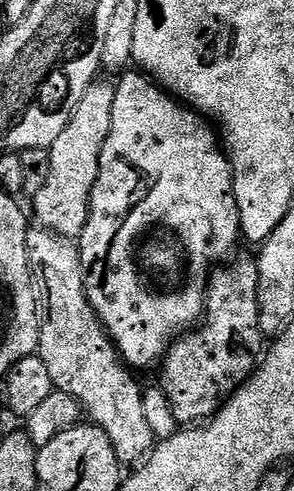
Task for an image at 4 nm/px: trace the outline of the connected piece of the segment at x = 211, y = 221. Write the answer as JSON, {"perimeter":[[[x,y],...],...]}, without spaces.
{"perimeter":[[[124,71],[120,75],[124,76],[115,84],[113,122],[109,126],[109,138],[105,138],[105,146],[101,150],[101,166],[99,167],[99,177],[93,186],[89,218],[85,222],[85,230],[77,238],[77,243],[81,254],[85,294],[93,306],[93,310],[99,315],[99,320],[106,328],[107,335],[115,341],[123,363],[132,369],[140,370],[139,368],[151,368],[154,364],[156,367],[162,361],[173,341],[188,330],[194,329],[202,321],[207,302],[207,281],[213,271],[213,266],[226,261],[232,255],[230,252],[234,250],[235,243],[241,240],[241,225],[239,211],[235,205],[231,162],[226,151],[221,147],[221,140],[216,129],[200,113],[184,106],[176,97],[164,91],[160,85],[144,75],[142,71],[131,71]]]}

